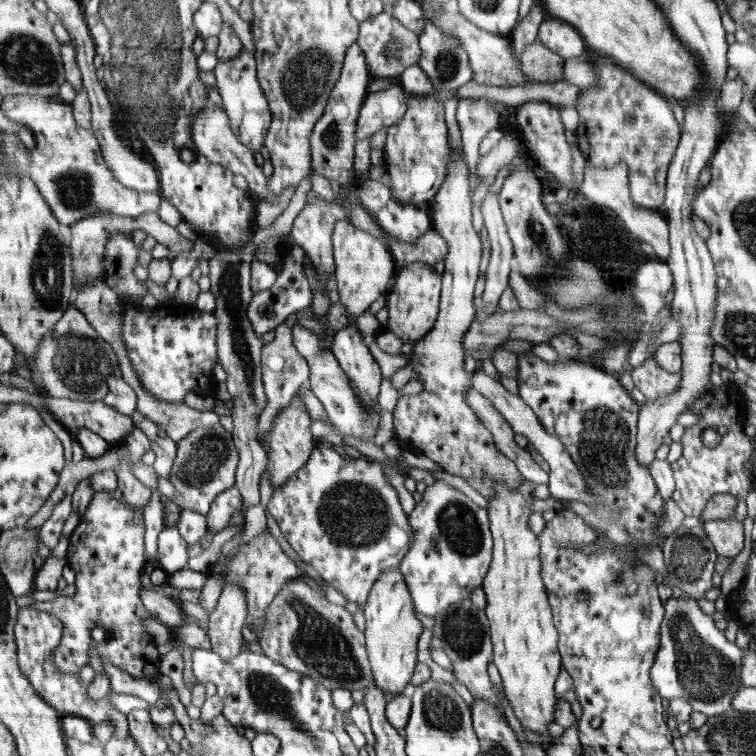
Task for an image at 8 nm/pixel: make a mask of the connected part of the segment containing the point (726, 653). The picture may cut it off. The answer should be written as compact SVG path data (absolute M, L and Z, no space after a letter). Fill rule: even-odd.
M672 595L664 601L663 606L665 615L660 626L659 650L650 668L652 685L662 698L684 698L692 705L692 710L702 712L707 717L718 716L728 711L732 708L732 699L736 691L742 687L740 667L743 656L750 652L750 649L740 649L736 644L732 644L724 635L724 631L716 627L714 619L700 609L698 600L690 596L676 598Z

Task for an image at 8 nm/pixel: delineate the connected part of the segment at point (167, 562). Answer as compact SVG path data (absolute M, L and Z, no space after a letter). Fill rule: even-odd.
M165 527L157 538L157 548L161 568L168 574L187 567L188 544L176 527Z

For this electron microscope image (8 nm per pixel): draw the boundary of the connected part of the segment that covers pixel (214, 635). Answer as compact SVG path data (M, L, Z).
M230 583L223 588L217 605L209 614L208 637L211 651L223 660L231 661L241 653L242 626L248 620L246 591Z

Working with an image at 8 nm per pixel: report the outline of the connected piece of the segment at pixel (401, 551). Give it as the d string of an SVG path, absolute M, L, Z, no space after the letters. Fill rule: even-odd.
M321 445L300 470L290 474L282 488L274 490L268 511L302 562L310 564L320 578L334 586L346 600L358 605L367 602L374 582L384 570L400 567L414 540L404 496L400 496L400 488L392 484L392 476L388 476L384 463L376 463L370 456L344 456L344 452L336 452L336 448Z

